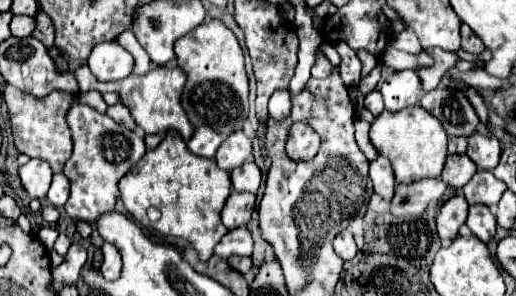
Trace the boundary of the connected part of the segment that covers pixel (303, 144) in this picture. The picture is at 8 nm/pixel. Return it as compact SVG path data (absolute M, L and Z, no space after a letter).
M295 123L287 141L287 153L291 159L311 159L319 151L317 133L307 123Z

